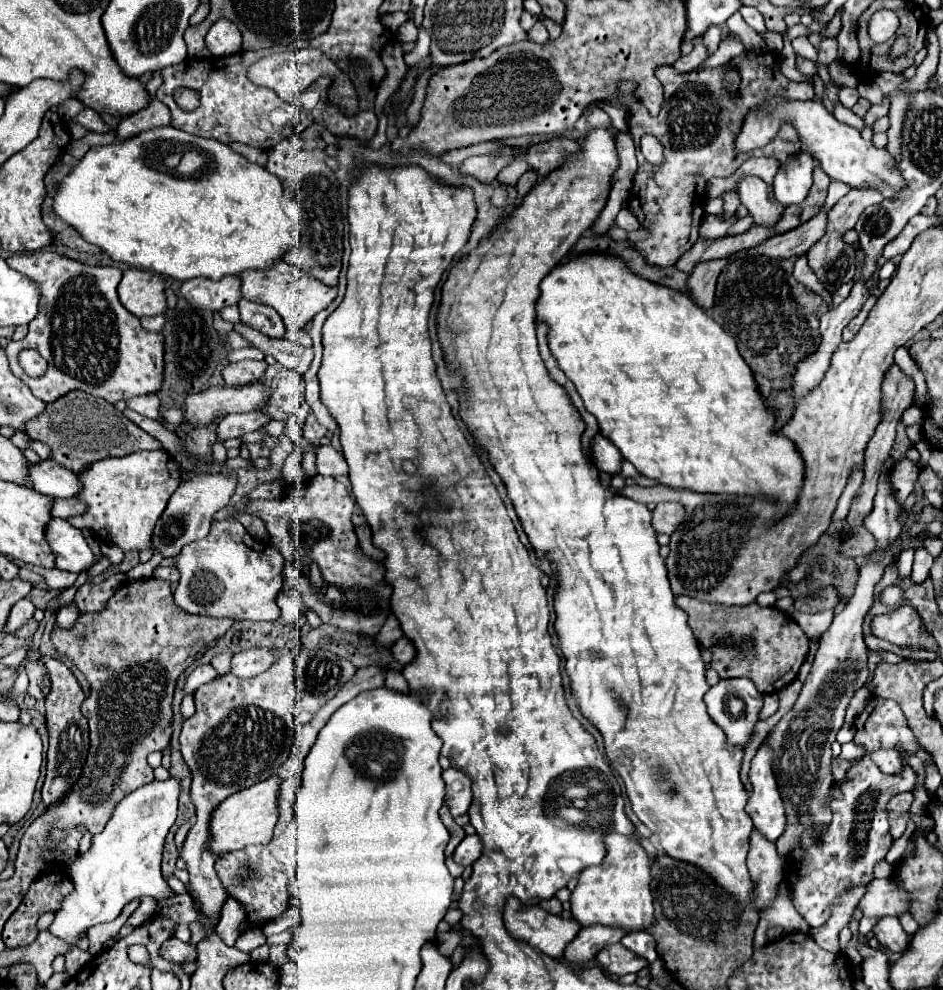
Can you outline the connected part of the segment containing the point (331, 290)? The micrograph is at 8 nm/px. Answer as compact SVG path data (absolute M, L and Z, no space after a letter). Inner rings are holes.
M284 259L276 261L268 267L268 271L244 271L240 275L242 281L242 297L268 305L280 313L280 317L286 323L286 329L294 331L300 327L306 327L306 323L322 309L330 305L330 301L336 297L336 287L328 287L322 281L308 277L298 267L288 265Z

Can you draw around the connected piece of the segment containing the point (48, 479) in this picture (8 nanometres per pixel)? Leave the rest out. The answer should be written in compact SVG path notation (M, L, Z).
M52 459L28 463L30 487L50 497L74 497L80 491L78 475L60 467Z

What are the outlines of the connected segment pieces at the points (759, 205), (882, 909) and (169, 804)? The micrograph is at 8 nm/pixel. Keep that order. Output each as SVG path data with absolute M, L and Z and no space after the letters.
M744 175L736 191L740 195L742 205L754 215L754 221L760 225L774 225L778 217L782 215L782 207L774 201L772 187L766 185L760 177L756 175Z
M872 879L866 893L858 901L858 909L864 917L898 917L908 911L908 893L892 879Z
M170 777L166 781L154 779L118 803L104 831L92 837L92 847L84 855L78 855L72 863L70 879L74 883L74 891L56 911L50 933L76 945L78 935L84 929L116 919L122 907L132 899L144 895L166 899L174 895L160 875L160 857L164 839L176 821L178 797L180 781Z

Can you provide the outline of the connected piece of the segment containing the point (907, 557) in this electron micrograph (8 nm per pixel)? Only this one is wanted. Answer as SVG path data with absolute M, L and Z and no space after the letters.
M904 549L904 551L900 551L900 555L898 555L898 571L904 575L904 577L908 577L910 575L910 571L912 571L912 561L914 561L914 549Z

